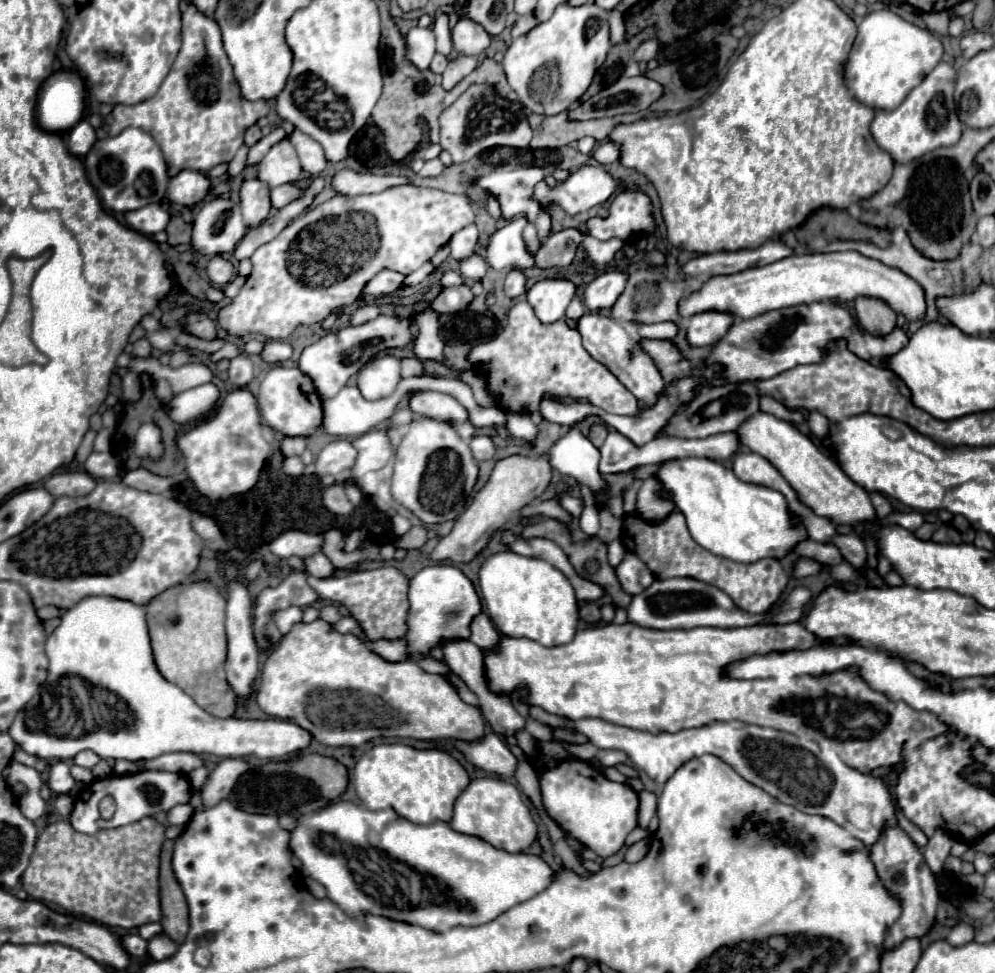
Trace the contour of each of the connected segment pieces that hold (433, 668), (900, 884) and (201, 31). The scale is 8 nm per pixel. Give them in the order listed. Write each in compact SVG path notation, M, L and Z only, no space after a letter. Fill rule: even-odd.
M421 657L421 659L417 659L417 665L421 667L421 669L425 669L427 673L441 673L443 677L447 675L447 665L445 663L439 663L439 661L435 661L433 657Z
M891 825L885 827L879 841L871 847L871 859L877 867L877 873L885 887L903 903L903 913L901 917L891 925L887 939L885 939L885 949L899 945L905 937L921 937L931 929L931 923L935 921L937 905L939 905L939 891L937 883L933 879L933 873L929 871L921 849L911 841L911 837L899 827Z
M189 5L183 13L183 45L167 79L151 99L137 105L117 105L115 127L111 123L109 135L127 127L145 129L159 143L171 177L181 169L207 173L215 165L229 163L243 145L245 131L267 113L267 101L245 101L241 97L223 51L219 25Z

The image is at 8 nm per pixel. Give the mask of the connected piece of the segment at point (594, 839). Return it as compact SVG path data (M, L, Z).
M567 759L555 769L541 771L541 795L547 813L561 829L593 849L599 857L617 853L625 837L637 827L637 793L627 783L609 781L599 769L581 759Z

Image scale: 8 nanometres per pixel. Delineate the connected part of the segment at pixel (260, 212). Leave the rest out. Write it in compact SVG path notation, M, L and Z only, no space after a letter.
M259 179L245 181L241 185L241 203L239 205L241 205L247 227L259 225L269 215L269 209L271 209L269 187Z

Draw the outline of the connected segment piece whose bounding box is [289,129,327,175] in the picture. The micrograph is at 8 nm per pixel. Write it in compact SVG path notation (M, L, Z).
M295 129L289 135L289 141L293 143L293 147L295 147L297 155L299 155L301 167L305 171L309 171L311 175L319 175L327 167L325 153L323 153L321 145L317 145L317 141L313 141L313 137L309 137L309 135Z

